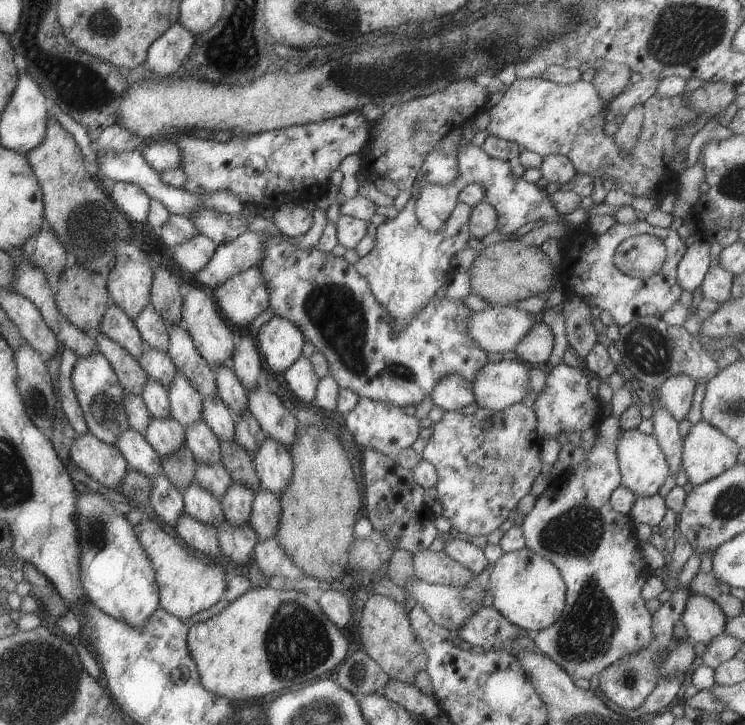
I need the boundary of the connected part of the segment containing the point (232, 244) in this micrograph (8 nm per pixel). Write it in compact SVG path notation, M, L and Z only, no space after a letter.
M245 231L232 241L216 245L209 262L191 274L199 286L216 288L233 274L255 266L263 258L265 238L257 231Z

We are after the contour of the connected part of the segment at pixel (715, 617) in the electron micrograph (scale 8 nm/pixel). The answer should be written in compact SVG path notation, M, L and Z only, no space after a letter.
M691 593L681 614L688 640L706 645L711 638L723 633L726 616L719 605L705 595Z

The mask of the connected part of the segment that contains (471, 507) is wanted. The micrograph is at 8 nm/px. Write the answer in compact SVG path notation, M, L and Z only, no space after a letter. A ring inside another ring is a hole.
M515 403L499 411L485 410L478 407L472 414L463 415L445 411L438 422L432 424L432 434L426 440L420 453L436 470L435 499L439 500L443 510L442 516L449 519L459 535L486 536L507 518L515 505L529 493L537 474L541 472L539 447L542 440L536 429L536 418L533 409ZM483 422L489 425L484 429Z

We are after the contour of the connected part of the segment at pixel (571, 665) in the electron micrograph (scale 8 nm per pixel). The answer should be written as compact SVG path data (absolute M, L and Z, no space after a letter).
M611 414L601 418L596 432L591 450L585 453L585 460L571 472L561 472L552 477L547 488L535 498L530 512L517 521L525 547L551 562L559 570L566 588L565 606L559 618L543 630L530 632L529 638L537 651L560 666L572 681L579 678L589 680L615 660L637 654L651 642L651 616L639 592L653 570L640 554L640 540L635 537L634 522L630 522L628 514L615 512L609 500L611 492L621 482L615 454L615 444L622 432L619 419Z

